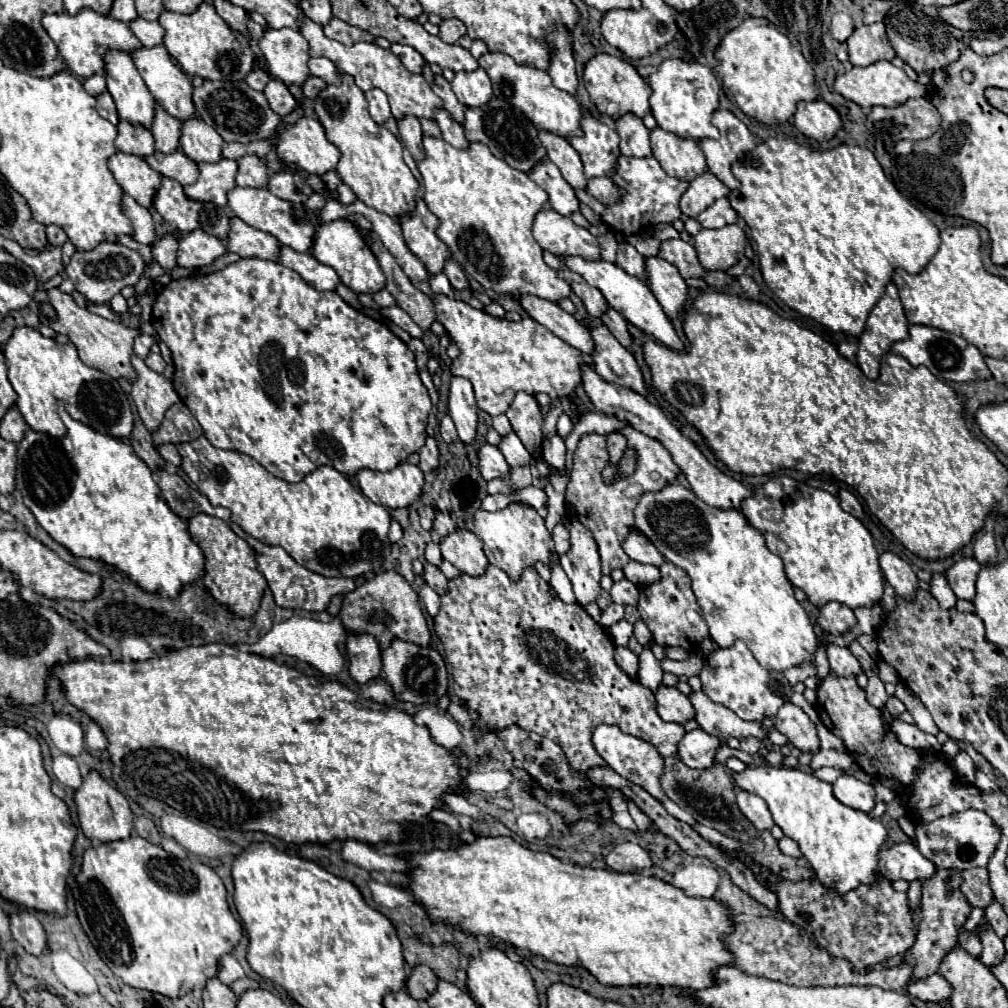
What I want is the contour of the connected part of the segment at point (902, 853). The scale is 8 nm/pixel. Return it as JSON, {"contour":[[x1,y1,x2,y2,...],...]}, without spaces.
{"contour":[[902,842,880,852,880,874,888,880,926,882,936,874,936,866,926,860,914,844]]}

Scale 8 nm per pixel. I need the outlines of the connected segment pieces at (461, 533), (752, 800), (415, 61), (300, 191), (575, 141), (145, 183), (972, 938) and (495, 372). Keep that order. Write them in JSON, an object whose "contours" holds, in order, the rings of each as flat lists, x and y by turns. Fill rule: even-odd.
{"contours":[[[456,530,454,534,442,538,440,550,444,560,468,576,482,576,488,568,488,558,484,556,480,538,470,530]],[[738,790,736,792,736,802,738,802,738,808,740,812,760,830,770,830,774,826,774,820,770,816,770,810,768,806,764,804,764,800,756,794,750,794,750,792,744,792,744,790]],[[392,44,392,52,402,60,402,64,416,74,422,74,422,68,426,60,412,48,412,46,402,46,402,44]],[[278,172,270,176,268,182,268,190,288,202,306,202,308,196,312,194,312,188,298,176,292,172]],[[584,116,582,130,584,134,570,138,570,144,580,154,586,176,614,176,620,156,618,134,594,116]],[[114,154,108,160,108,166,116,178,116,182,124,188,128,196,132,196,140,206,152,208,152,196,156,196,156,188,160,188,162,176,152,170,144,158,132,154]],[[982,920,974,930,966,930,966,928,962,926,962,928,960,928,960,932,958,932,958,946,960,946,960,948,964,948,970,956,980,958,982,944,980,944,978,934,980,934,986,926,988,926,988,922,986,922,986,920]],[[434,294,434,306,436,306,438,322,446,328,448,336,460,348,460,356,450,366,452,376,462,376,472,382,478,408,488,412,490,416,504,414,508,410,508,406,512,404,516,392,520,392,520,390,530,396,544,392,552,400,570,396,574,392,574,388,580,384,580,364,592,364,592,358,588,354,580,354,576,348,572,348,558,336,554,336,548,328,544,328,530,316,524,316,520,322,508,322,504,318,494,318,494,316,486,314,484,310,476,310,466,302,444,296,444,294]]]}

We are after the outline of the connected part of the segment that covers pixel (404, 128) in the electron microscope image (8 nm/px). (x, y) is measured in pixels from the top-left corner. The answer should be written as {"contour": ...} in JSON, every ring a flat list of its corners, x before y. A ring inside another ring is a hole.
{"contour":[[406,116,404,120,398,122,398,130,400,130,400,136,402,136,404,148,408,148,410,154,412,154,412,158,416,162,420,162,420,156,424,156,424,146,422,146,424,134,422,134,418,118]]}

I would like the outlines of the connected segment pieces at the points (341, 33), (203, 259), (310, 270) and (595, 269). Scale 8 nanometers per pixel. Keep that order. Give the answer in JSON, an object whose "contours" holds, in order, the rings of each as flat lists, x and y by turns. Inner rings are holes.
{"contours":[[[332,18,326,26,324,26,324,34,328,38,334,38,342,44,354,44,354,42,374,42,374,36,368,34,366,30,360,30,360,28,354,28,350,24,346,24,344,20,338,20,338,18]],[[194,230,180,240,178,248,178,266,184,268,202,268,212,264,226,252,226,246,216,236,210,236,202,230]],[[282,246,280,250,280,262,292,270,296,270,312,288,324,292,324,290,336,290,340,284,340,278,334,268,320,264,312,254,300,254,288,246]],[[568,256,564,258,566,266,580,274,590,286,598,288,602,292,602,296,608,300,608,304,620,314,624,316,630,324,634,324,638,330,642,330,644,334,656,338,658,342,662,342,664,346,672,348,672,350,684,350,684,342,680,340,680,336,676,334,670,318,664,314,660,302,656,300,656,296,652,294,652,290,638,278,626,274,622,268,618,268,616,264,610,264,610,262,604,262,604,260,598,260,598,262,586,262,584,258,580,256]]]}

